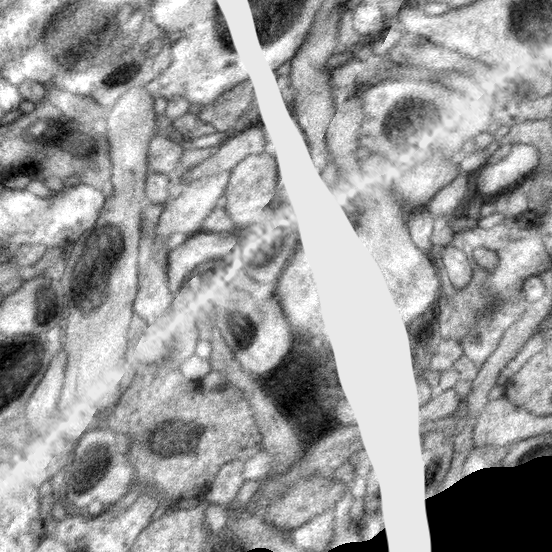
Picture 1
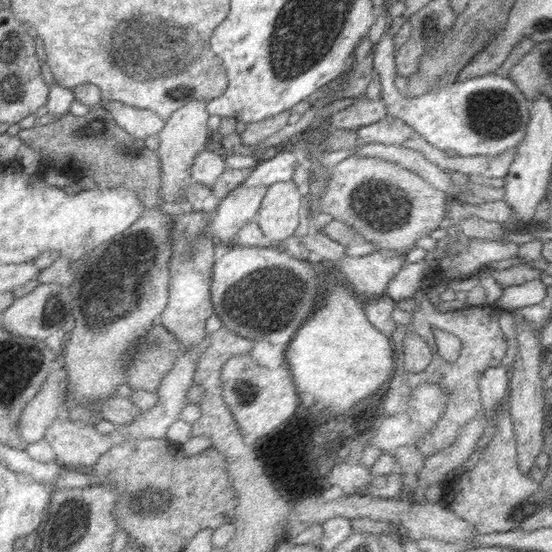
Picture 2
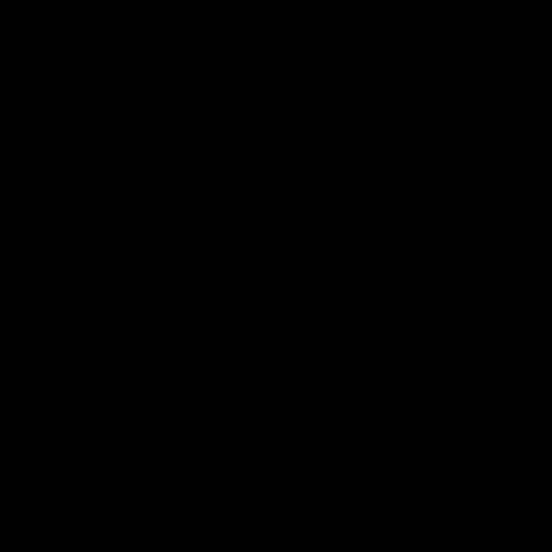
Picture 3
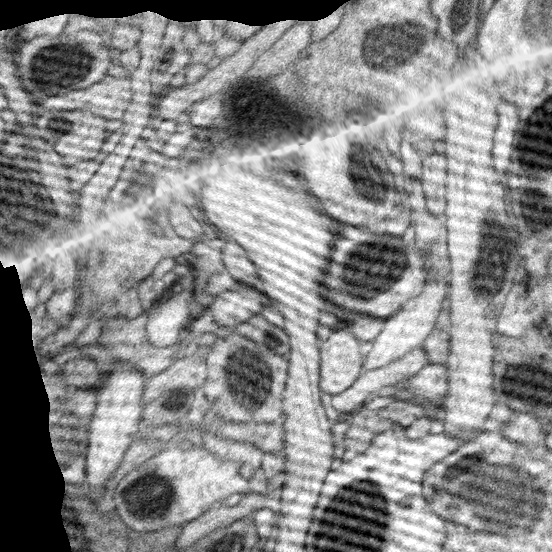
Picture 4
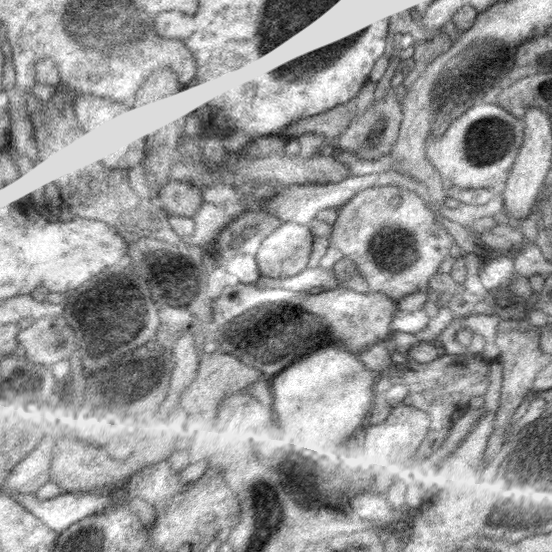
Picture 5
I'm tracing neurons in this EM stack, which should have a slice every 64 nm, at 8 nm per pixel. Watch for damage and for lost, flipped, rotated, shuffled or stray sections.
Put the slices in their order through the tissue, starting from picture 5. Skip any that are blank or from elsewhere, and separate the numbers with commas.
5, 2, 1, 4

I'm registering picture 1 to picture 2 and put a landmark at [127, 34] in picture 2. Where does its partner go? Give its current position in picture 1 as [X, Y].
[57, 25]

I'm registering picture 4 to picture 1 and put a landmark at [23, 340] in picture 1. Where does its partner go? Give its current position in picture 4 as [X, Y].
[544, 172]

